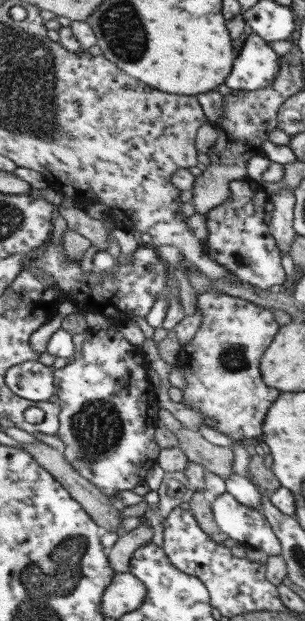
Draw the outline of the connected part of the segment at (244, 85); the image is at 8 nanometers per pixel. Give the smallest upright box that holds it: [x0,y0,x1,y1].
[226,32,280,91]

